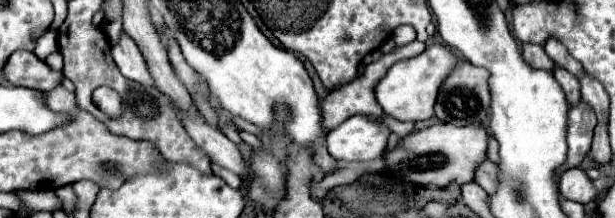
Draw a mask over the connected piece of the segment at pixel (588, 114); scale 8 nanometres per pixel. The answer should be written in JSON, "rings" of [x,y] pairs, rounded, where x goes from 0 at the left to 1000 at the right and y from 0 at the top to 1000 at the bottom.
{"rings":[[[943,454],[940,482],[933,482],[924,518],[924,729],[914,784],[927,766],[940,766],[940,748],[950,729],[950,711],[959,693],[963,656],[963,592],[969,573],[966,500],[953,491],[953,472]]]}

